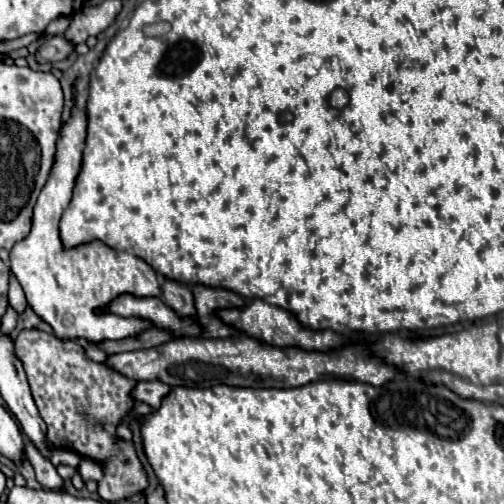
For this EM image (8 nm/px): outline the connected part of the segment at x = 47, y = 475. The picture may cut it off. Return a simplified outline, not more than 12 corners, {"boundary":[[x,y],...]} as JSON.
{"boundary":[[26,444],[26,458],[36,480],[50,490],[66,492],[54,464]]}

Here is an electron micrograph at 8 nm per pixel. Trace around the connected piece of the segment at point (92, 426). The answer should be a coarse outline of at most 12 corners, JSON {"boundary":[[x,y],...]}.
{"boundary":[[22,330],[14,354],[54,448],[102,466],[102,500],[148,482],[116,426],[136,382],[78,342]]}

